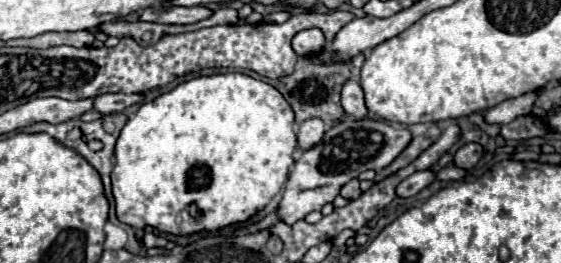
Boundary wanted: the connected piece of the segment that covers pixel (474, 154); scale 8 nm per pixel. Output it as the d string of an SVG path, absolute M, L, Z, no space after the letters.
M467 143L455 153L455 165L461 169L473 169L477 161L483 157L483 147L479 143Z

